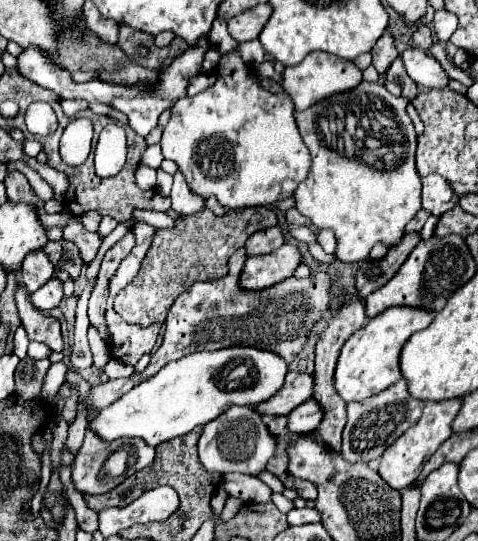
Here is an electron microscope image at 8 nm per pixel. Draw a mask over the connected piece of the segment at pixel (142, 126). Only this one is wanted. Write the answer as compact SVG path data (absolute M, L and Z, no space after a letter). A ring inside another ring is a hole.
M115 97L109 105L121 113L127 115L129 119L129 127L145 137L155 125L157 125L157 119L159 115L169 109L171 101L167 99L161 99L161 97L133 97L133 99L127 99L127 97Z

